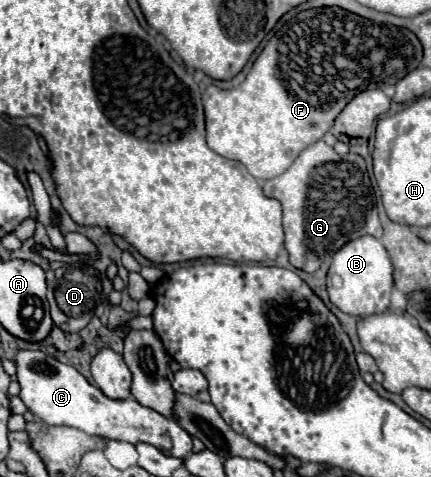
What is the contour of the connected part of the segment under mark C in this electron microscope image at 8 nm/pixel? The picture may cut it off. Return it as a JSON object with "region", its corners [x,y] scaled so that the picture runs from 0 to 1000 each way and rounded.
{"region":[[[51,732],[42,736],[37,753],[37,790],[46,803],[46,836],[56,841],[56,849],[84,870],[93,874],[102,887],[111,891],[158,891],[158,895],[176,895],[190,899],[204,912],[227,912],[241,920],[269,920],[269,925],[297,925],[306,933],[320,929],[348,929],[362,941],[371,941],[381,954],[394,958],[427,958],[432,950],[445,945],[445,916],[404,883],[390,878],[334,849],[325,849],[316,836],[288,836],[288,841],[269,841],[246,832],[227,811],[218,811],[213,803],[204,803],[172,769],[139,761],[135,753],[125,753],[121,744],[107,744],[102,736],[74,736],[74,732]]]}

